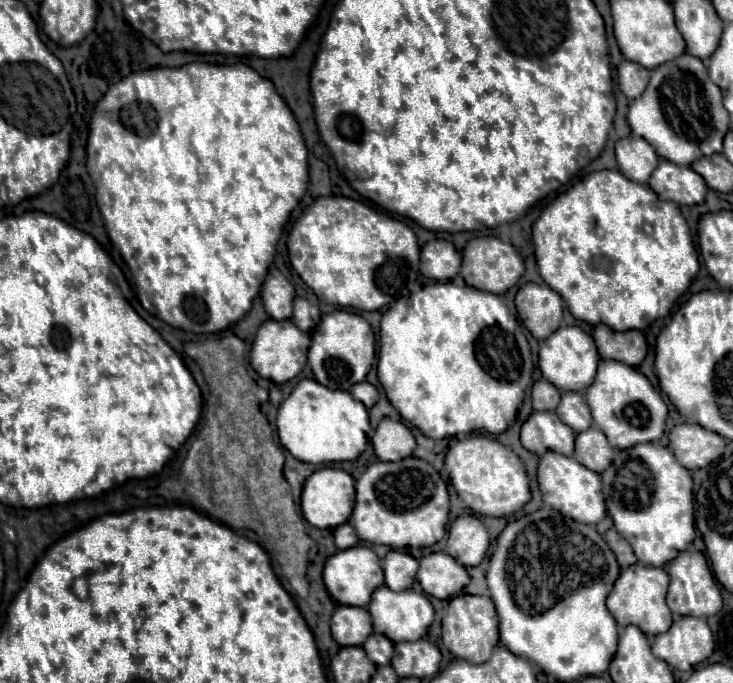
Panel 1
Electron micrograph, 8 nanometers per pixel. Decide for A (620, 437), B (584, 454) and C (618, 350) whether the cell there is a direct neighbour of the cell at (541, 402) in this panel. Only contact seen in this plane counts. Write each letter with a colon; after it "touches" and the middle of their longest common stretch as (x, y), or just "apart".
A: apart
B: apart
C: apart

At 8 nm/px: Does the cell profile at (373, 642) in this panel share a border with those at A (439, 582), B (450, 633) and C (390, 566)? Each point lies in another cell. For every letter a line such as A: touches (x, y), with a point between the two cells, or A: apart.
A: apart
B: apart
C: apart

